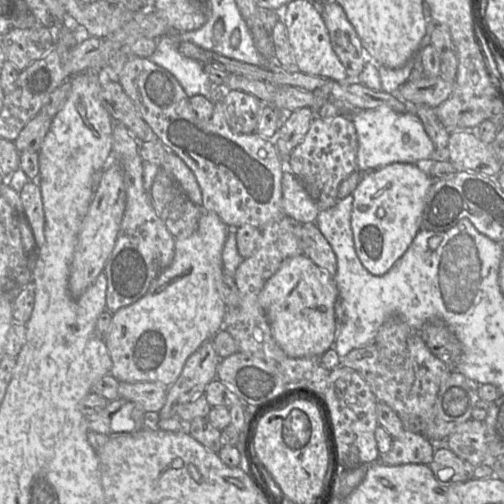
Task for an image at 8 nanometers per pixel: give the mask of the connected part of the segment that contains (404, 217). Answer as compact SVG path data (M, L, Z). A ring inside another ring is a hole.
M397 162L363 173L352 192L351 229L355 252L370 274L384 275L406 252L420 230L423 204L431 185L424 165Z

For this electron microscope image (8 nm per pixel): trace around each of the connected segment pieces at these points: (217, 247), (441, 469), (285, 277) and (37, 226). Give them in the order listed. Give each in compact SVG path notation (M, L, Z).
M202 211L197 230L184 239L175 239L175 253L171 264L151 282L148 291L134 303L122 307L115 313L112 313L110 329L103 339L112 360L110 374L119 382L160 382L166 387L171 386L178 379L187 358L204 342L211 340L220 328L222 329L222 321L226 314L227 306L217 291L215 280L221 273L223 273L222 252L230 229L232 228L228 227L216 213Z
M435 443L432 462L428 465L442 483L462 483L474 479L474 466L454 454L444 443Z
M304 254L285 260L267 280L259 295L259 303L266 314L273 338L291 358L320 358L333 347L339 330L335 316L337 301L338 289L334 277Z
M29 181L19 193L25 217L30 223L38 252L45 243L45 214L37 181Z

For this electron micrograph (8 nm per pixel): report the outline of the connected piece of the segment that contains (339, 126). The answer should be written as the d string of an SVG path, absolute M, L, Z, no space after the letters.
M338 113L331 118L315 116L303 140L285 160L285 165L302 182L319 209L326 210L337 203L341 182L356 170L357 151L357 134L349 115Z

